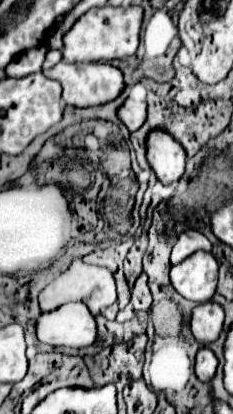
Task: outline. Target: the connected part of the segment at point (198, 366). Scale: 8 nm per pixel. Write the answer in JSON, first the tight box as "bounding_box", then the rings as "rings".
{"bounding_box":[195,347,217,383],"rings":[[[203,347],[197,353],[197,361],[195,361],[195,375],[199,381],[209,383],[215,377],[215,369],[217,369],[217,357],[213,355],[211,349]]]}

